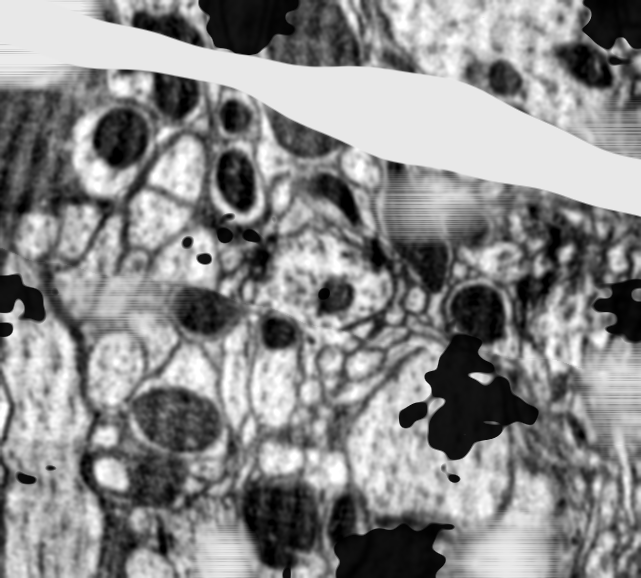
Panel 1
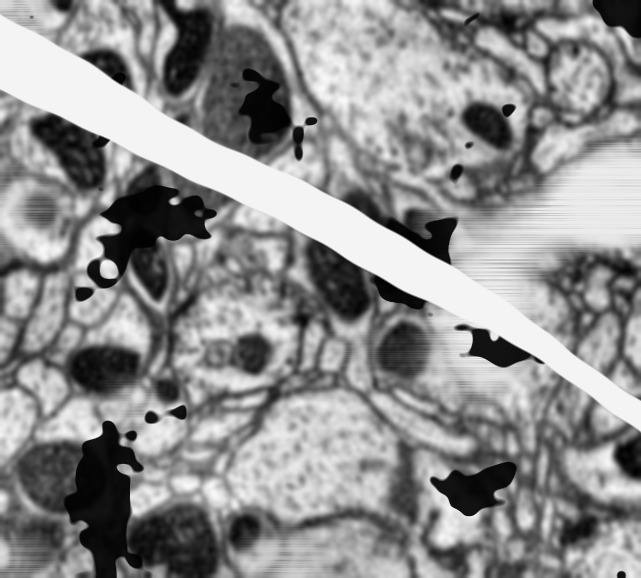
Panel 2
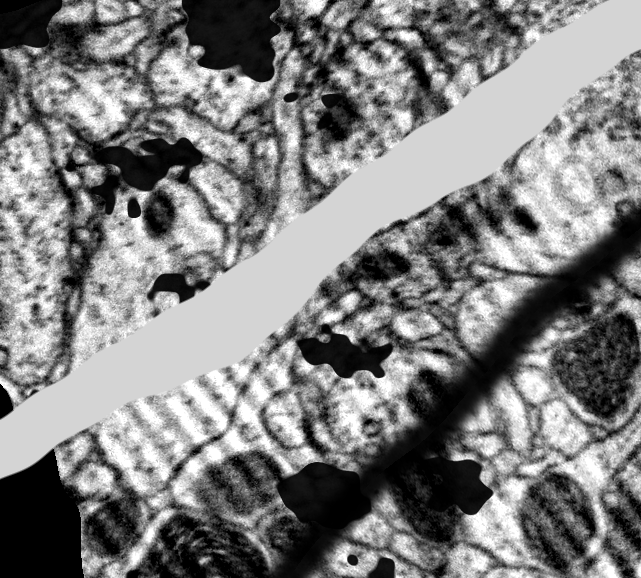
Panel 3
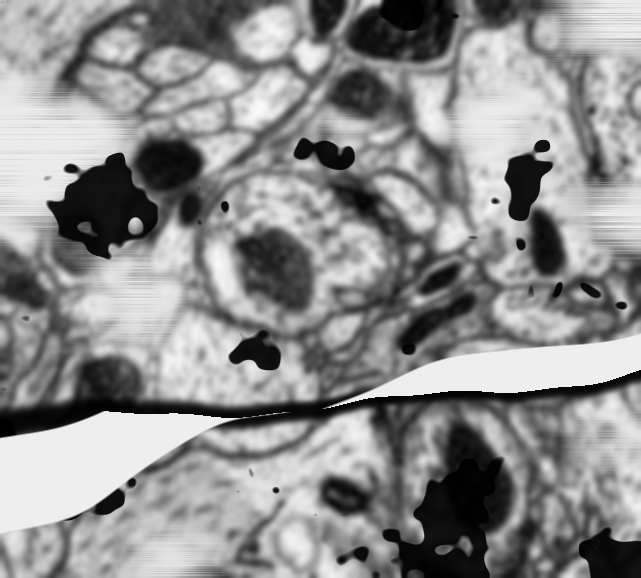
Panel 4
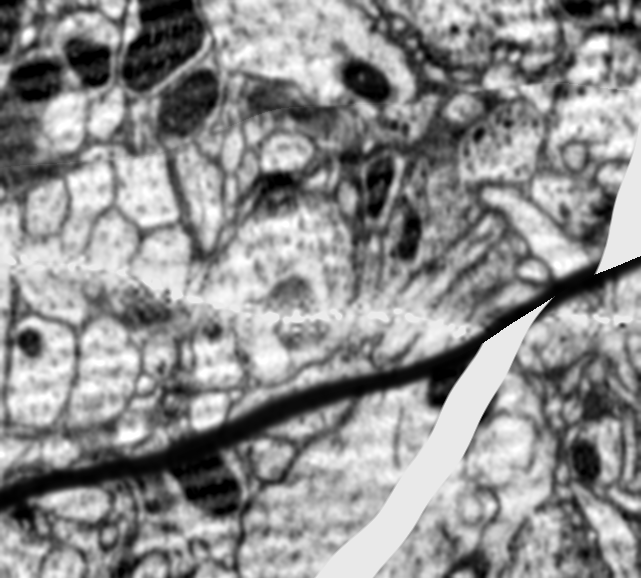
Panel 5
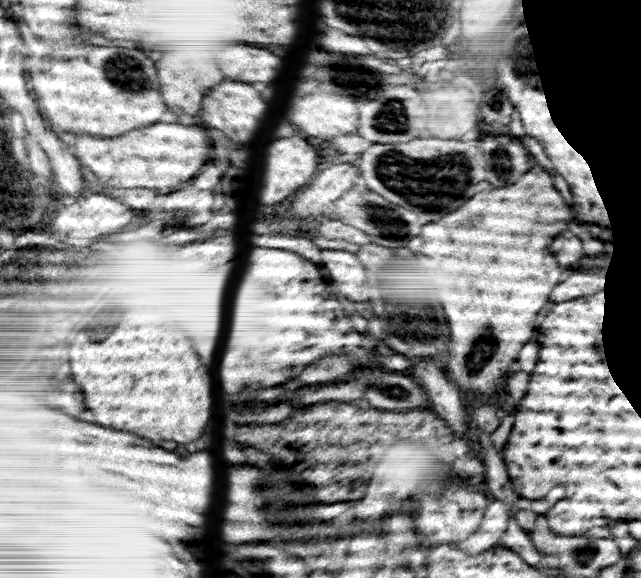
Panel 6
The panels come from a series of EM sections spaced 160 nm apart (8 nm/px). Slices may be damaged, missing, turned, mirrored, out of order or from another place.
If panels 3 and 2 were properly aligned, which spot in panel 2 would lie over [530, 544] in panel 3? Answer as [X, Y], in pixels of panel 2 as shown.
[58, 446]

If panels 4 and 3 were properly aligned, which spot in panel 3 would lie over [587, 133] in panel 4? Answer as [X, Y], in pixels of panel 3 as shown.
[67, 315]

